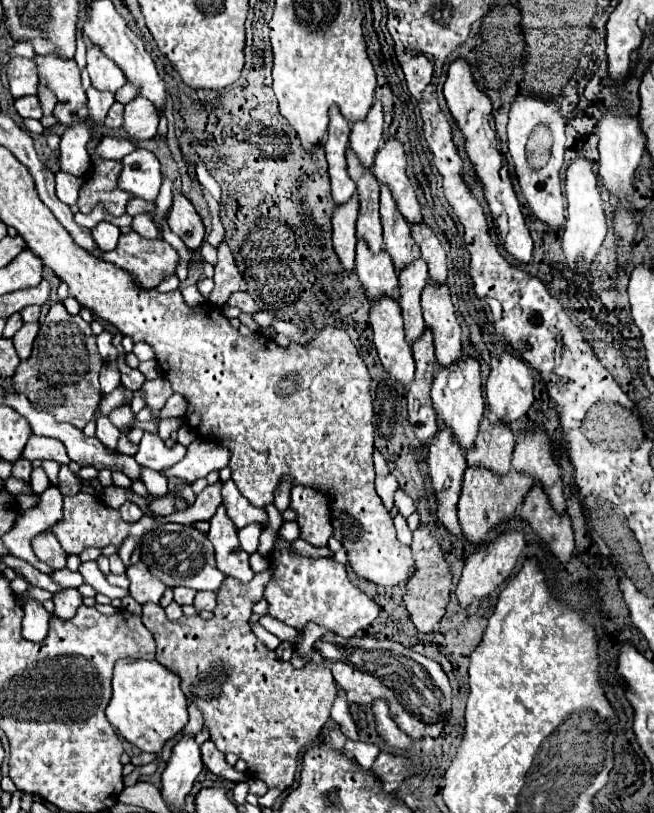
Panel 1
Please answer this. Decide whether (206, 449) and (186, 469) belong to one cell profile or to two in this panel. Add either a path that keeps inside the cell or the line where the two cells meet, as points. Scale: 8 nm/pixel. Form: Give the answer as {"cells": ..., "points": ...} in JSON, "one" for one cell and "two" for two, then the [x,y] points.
{"cells":"one","points":[[194,457]]}

